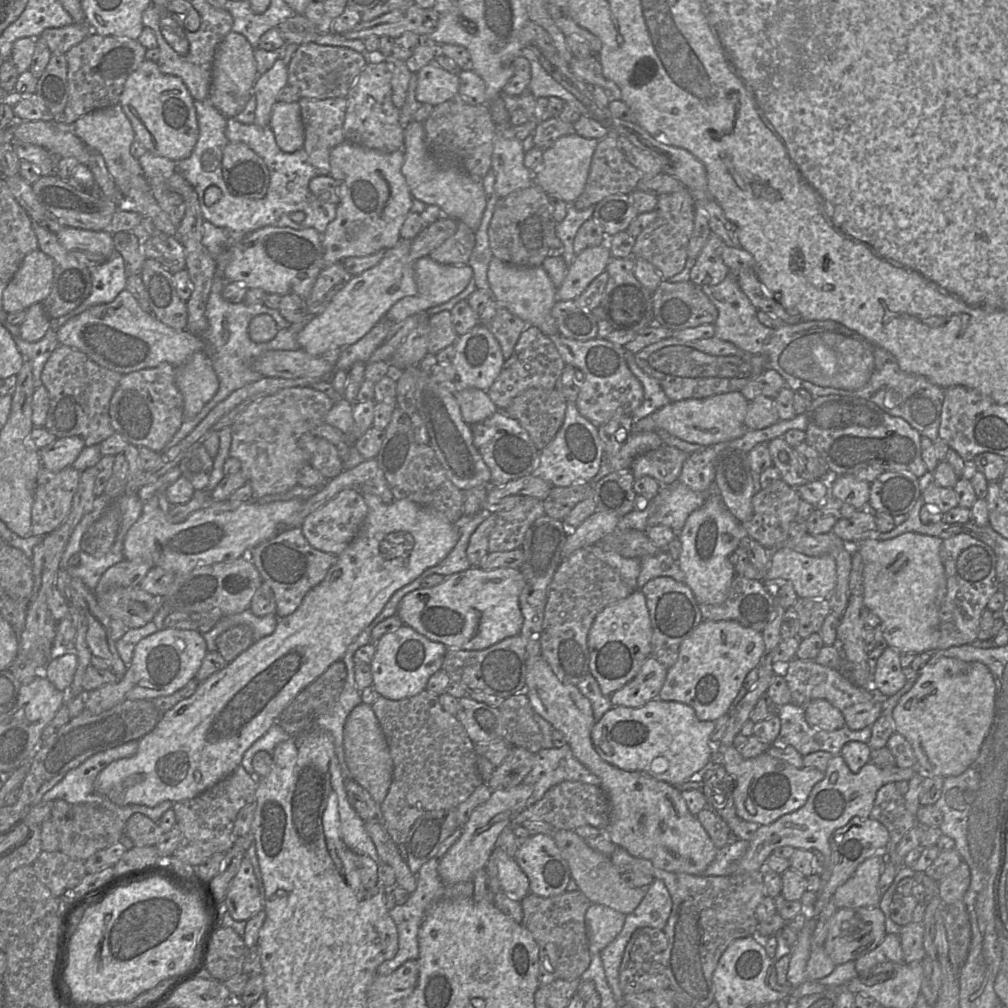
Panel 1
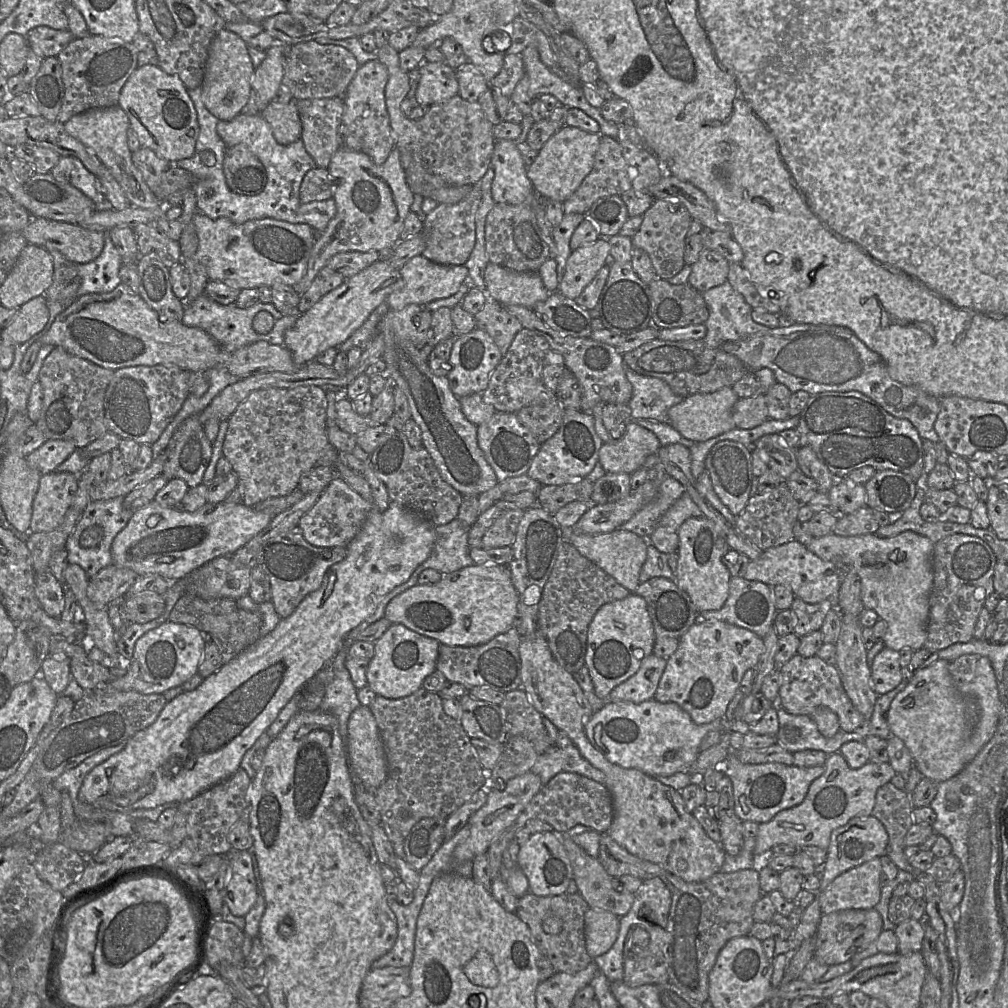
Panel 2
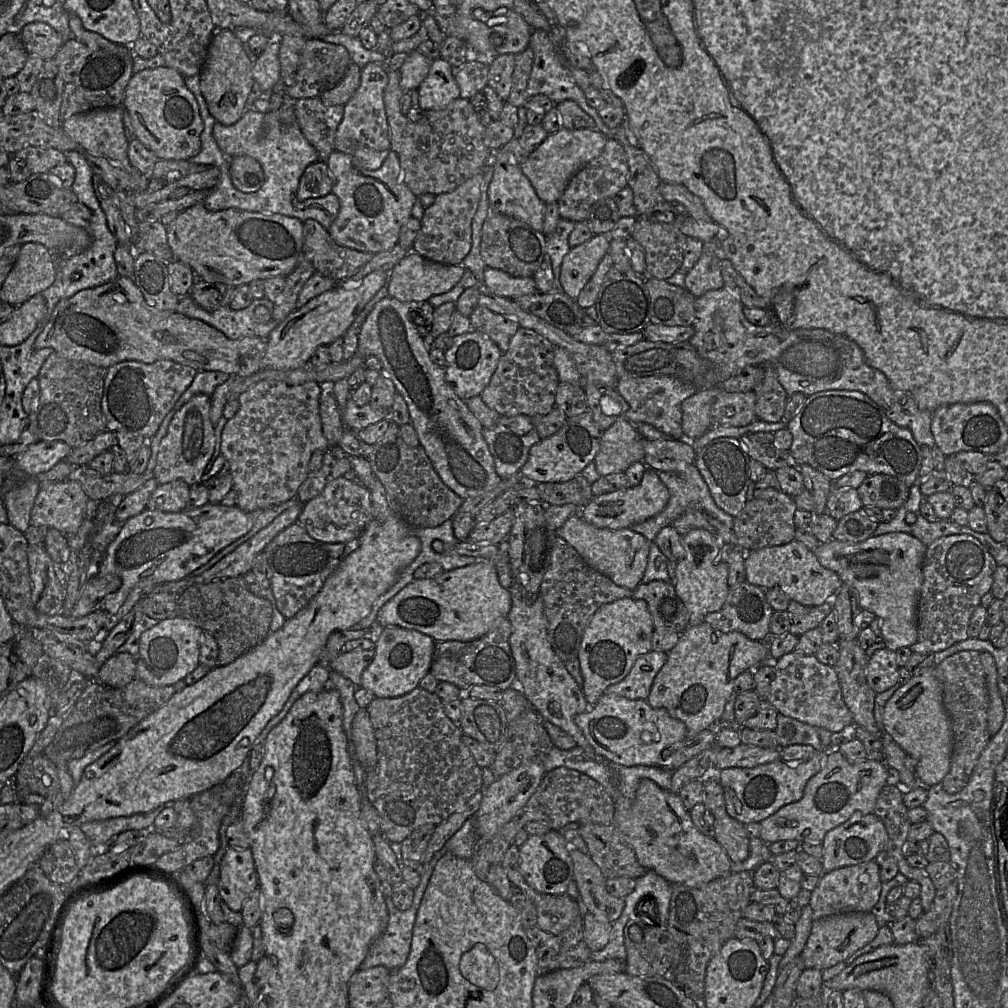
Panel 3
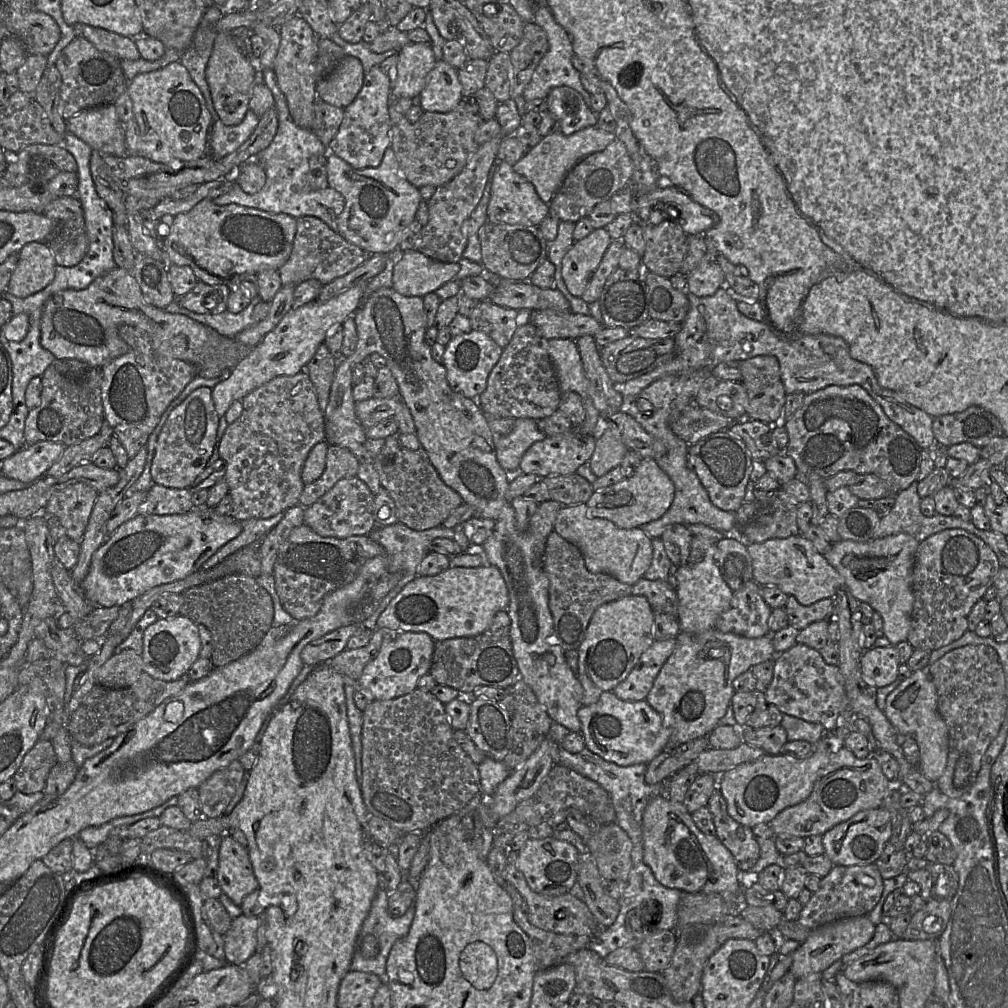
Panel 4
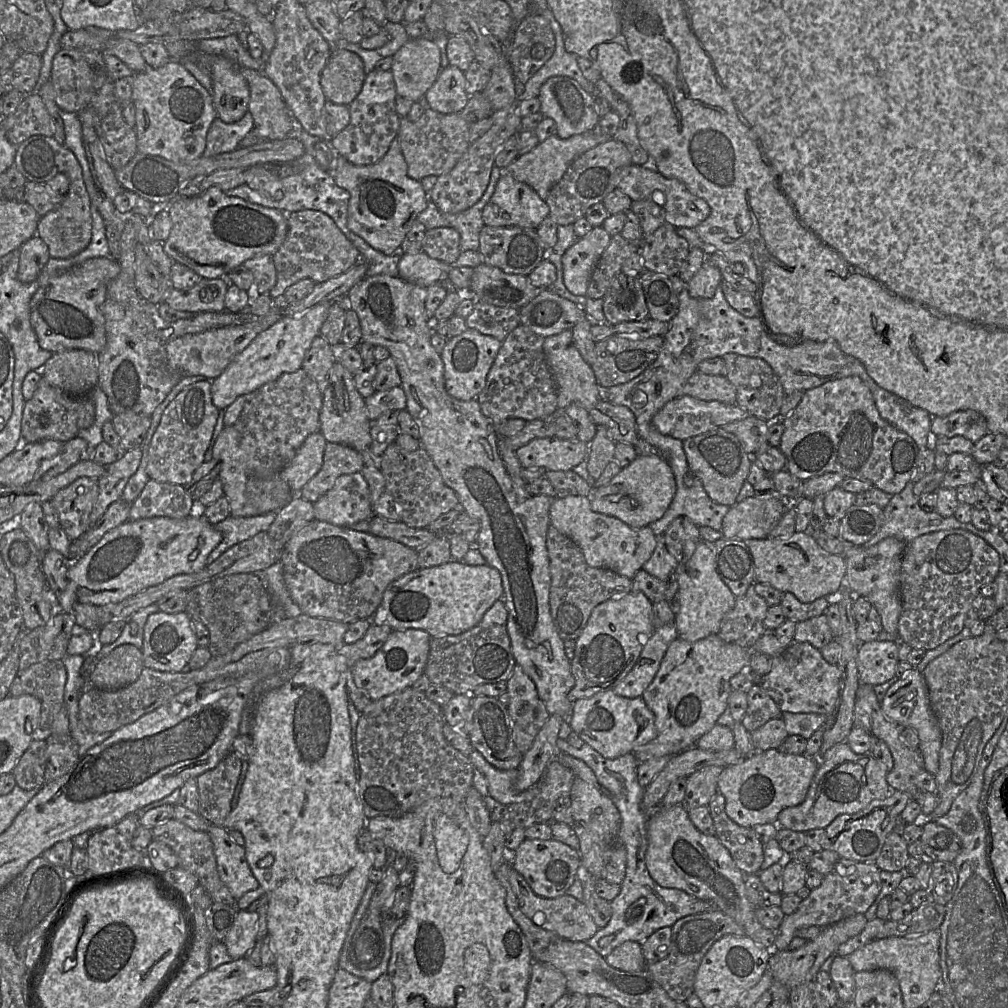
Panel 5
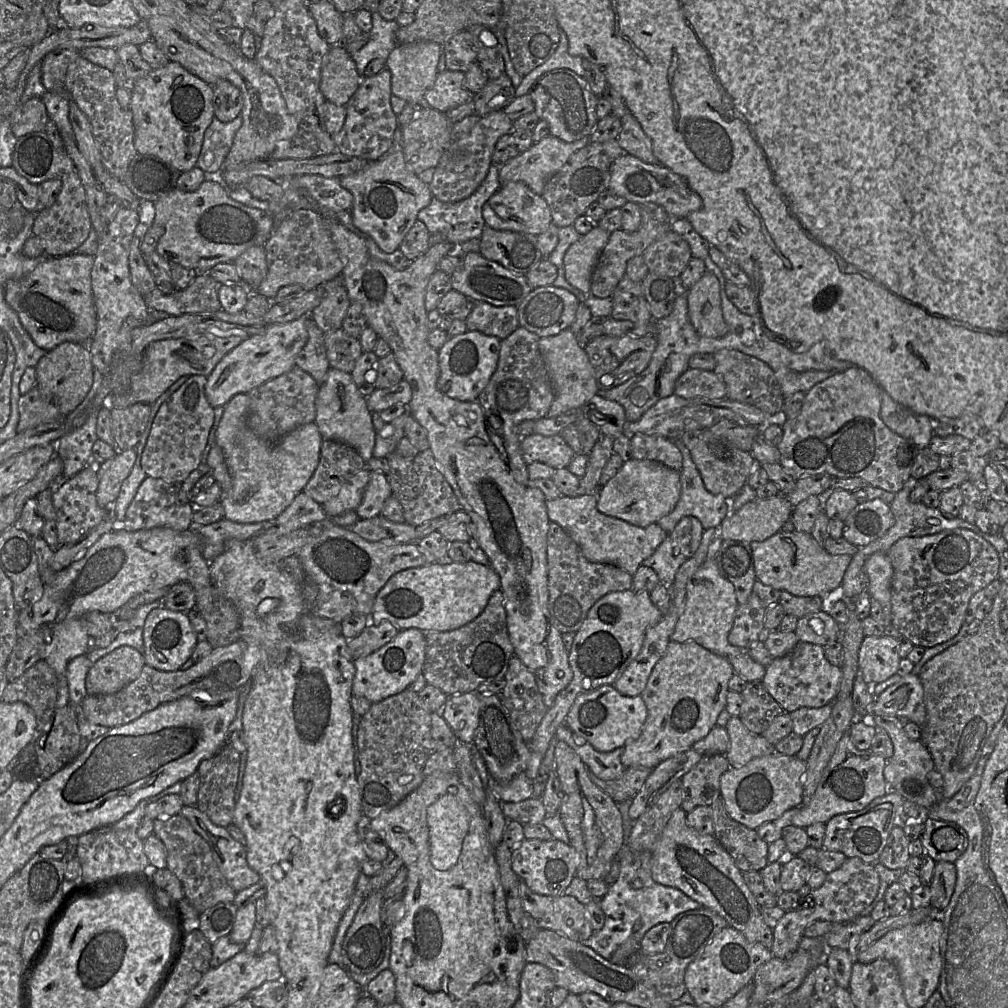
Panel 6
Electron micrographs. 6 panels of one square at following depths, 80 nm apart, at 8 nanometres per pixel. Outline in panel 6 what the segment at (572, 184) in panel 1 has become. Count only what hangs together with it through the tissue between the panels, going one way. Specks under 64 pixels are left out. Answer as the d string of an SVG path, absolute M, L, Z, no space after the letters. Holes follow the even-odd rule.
M549 135L500 167L501 185L507 182L523 182L534 193L541 196L547 181L573 154L590 142L590 137L565 142Z

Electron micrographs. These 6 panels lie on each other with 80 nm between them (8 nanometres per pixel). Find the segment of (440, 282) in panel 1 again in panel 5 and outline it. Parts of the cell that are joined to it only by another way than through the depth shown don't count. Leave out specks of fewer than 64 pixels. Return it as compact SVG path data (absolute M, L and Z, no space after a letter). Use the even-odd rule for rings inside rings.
M401 253L398 276L423 287L430 287L448 278L451 265L430 258L426 253Z

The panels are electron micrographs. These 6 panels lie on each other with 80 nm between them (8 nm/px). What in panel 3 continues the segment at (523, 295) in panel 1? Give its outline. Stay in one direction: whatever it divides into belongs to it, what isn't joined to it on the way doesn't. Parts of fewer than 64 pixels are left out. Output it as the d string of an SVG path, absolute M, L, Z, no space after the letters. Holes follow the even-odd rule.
M490 267L484 270L484 284L494 294L510 299L538 291L533 277L514 277Z

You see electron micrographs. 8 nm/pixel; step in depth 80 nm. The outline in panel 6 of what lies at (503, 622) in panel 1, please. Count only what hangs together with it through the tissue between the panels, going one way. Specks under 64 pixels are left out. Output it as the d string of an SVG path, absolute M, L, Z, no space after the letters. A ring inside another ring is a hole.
M473 561L433 563L424 567L409 568L394 574L381 588L375 598L370 615L374 626L388 621L399 630L415 628L423 632L451 631L477 618L486 607L491 595L500 587L500 577L491 566L484 566Z

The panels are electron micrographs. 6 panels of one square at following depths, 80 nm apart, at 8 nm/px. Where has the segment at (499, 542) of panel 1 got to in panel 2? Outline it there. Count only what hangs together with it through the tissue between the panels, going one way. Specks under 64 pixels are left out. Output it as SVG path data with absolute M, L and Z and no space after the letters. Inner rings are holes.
M507 510L498 517L482 537L483 549L511 547L525 510Z

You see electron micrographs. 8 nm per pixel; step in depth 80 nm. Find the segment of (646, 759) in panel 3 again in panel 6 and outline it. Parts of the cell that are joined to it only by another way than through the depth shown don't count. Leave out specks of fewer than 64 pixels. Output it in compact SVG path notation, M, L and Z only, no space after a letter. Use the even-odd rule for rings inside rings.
M604 685L590 693L579 695L567 714L565 724L573 733L584 737L597 751L609 752L637 739L647 715L647 706L641 695L624 696L613 685Z

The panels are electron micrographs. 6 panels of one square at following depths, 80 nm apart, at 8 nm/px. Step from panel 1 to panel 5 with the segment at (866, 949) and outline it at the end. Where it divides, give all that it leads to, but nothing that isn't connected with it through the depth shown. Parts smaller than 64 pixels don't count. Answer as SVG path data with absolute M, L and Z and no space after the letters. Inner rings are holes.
M856 914L847 919L822 929L821 933L813 940L797 950L777 951L770 950L770 957L767 970L771 973L774 981L777 981L789 989L793 989L801 984L814 981L817 973L821 970L823 963L831 956L836 955L838 947L850 938L860 934L865 928L868 920L864 914Z

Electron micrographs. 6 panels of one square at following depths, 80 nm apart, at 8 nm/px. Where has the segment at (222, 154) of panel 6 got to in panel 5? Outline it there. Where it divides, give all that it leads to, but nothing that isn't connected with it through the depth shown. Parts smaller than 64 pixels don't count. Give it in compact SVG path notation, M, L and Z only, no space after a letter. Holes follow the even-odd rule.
M248 111L239 121L231 124L224 123L216 115L207 132L206 147L202 156L212 157L233 152L253 128L253 117Z

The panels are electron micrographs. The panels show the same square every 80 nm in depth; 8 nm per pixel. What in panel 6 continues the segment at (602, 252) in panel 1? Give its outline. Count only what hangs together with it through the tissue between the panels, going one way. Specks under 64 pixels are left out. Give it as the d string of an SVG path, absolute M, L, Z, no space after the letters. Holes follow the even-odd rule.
M595 226L573 243L564 256L565 278L584 294L591 293L591 278L610 234Z

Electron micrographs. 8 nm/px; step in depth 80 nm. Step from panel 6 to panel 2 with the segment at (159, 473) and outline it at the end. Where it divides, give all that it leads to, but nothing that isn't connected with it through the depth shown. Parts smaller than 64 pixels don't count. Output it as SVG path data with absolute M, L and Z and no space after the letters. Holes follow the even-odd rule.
M199 415L185 419L173 432L164 450L162 475L168 480L180 478L189 488L203 483L213 452Z

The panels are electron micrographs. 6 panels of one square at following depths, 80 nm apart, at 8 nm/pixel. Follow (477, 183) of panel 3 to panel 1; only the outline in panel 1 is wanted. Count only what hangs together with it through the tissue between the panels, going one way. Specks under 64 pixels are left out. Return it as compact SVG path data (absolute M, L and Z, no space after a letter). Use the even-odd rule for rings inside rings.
M462 221L456 233L434 249L429 257L444 265L466 265L475 245L475 233Z

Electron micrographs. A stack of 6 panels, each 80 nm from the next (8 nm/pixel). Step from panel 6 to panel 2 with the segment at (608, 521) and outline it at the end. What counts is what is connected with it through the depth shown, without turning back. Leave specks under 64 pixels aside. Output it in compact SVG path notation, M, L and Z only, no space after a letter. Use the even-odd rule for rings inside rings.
M562 527L562 531L563 530L563 540L566 539L582 556L589 559L607 574L612 576L631 594L635 594L640 584L640 571L647 557L647 549L650 545L649 539L638 536L633 532L620 529L596 535L576 534L573 532L573 528Z

